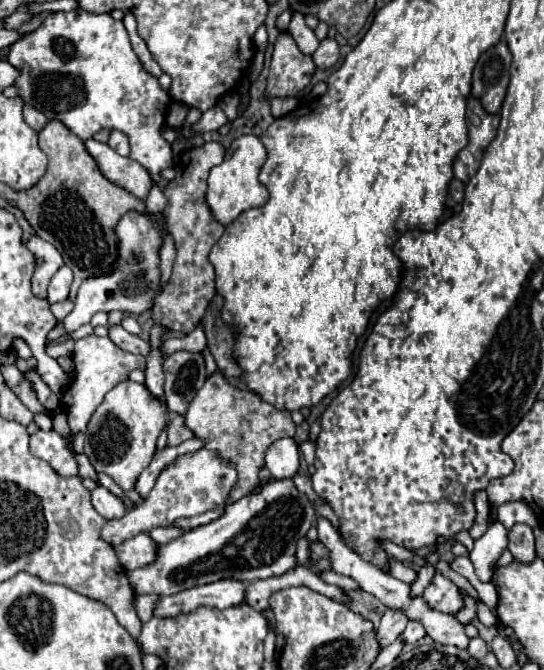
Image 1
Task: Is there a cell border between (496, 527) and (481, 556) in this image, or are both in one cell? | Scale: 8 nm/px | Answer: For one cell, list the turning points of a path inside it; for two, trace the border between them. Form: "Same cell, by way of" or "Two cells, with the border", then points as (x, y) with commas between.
Same cell, by way of (488, 542)

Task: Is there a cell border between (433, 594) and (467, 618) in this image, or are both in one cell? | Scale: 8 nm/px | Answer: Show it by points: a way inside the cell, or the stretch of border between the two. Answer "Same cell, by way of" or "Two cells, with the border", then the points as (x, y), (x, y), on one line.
Two cells, with the border (454, 615), (458, 610), (461, 610), (461, 607), (463, 606), (459, 589)

